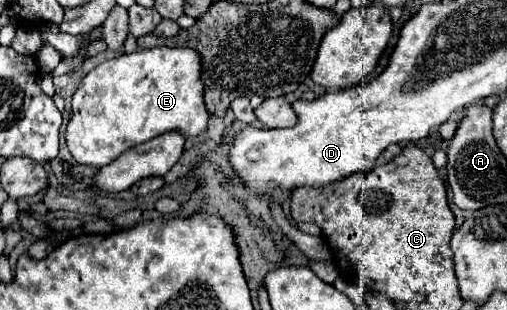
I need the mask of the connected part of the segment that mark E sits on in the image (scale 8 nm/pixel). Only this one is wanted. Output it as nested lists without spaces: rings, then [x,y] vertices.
[[[155,46],[105,60],[83,78],[79,90],[73,96],[71,120],[65,132],[67,148],[79,164],[101,168],[115,160],[121,152],[165,132],[179,130],[185,138],[195,138],[207,130],[211,118],[203,102],[203,92],[205,86],[201,84],[201,58],[197,56],[197,50],[191,48]]]

